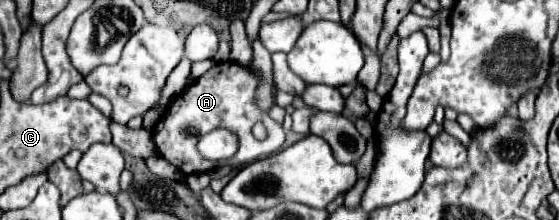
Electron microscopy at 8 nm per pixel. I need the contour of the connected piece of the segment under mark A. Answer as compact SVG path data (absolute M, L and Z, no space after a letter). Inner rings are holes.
M230 61L216 63L192 87L184 89L170 103L166 115L156 123L154 137L152 137L156 143L156 151L184 175L208 173L210 169L222 167L222 165L244 167L256 159L262 159L262 157L268 157L276 151L280 151L286 133L284 133L282 125L270 117L268 111L262 111L258 107L258 95L256 95L258 87L260 87L260 77L252 69L242 67L238 63L230 63ZM256 121L264 121L264 125L268 129L268 137L264 141L258 141L252 135L252 125ZM210 129L228 129L238 135L238 153L230 161L222 161L222 163L190 161L194 157L200 157L194 149L198 135L204 135Z

